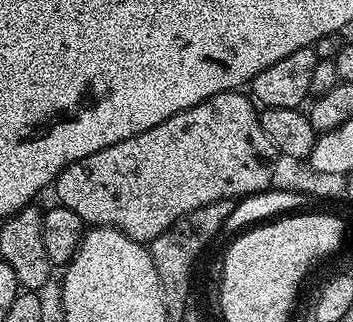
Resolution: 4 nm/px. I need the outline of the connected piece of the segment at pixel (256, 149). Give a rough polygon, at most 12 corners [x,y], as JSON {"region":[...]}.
{"region":[[218,93],[69,163],[54,200],[150,243],[271,184],[256,102]]}

